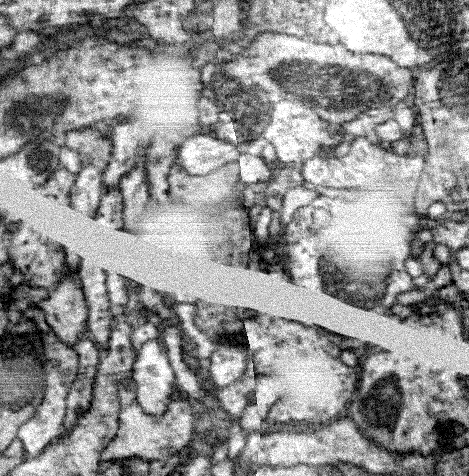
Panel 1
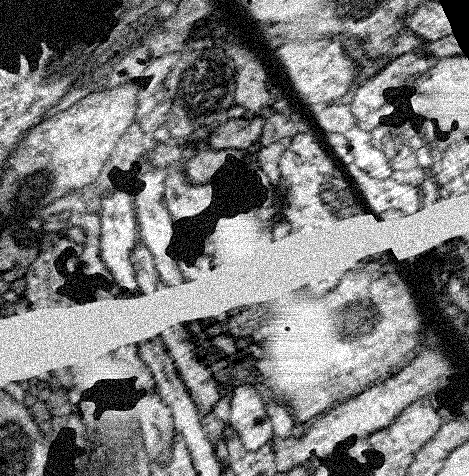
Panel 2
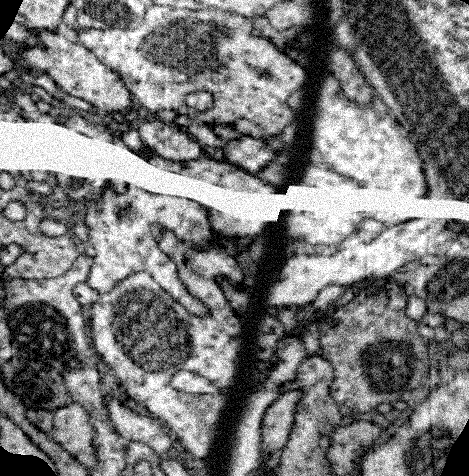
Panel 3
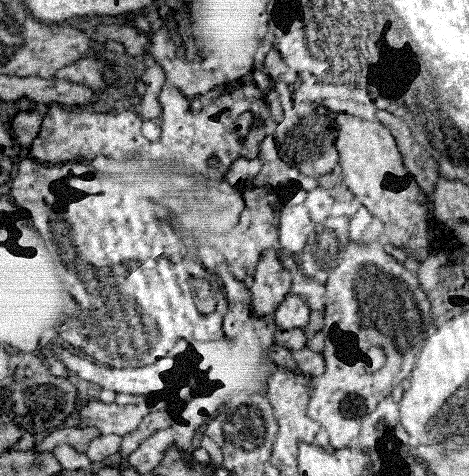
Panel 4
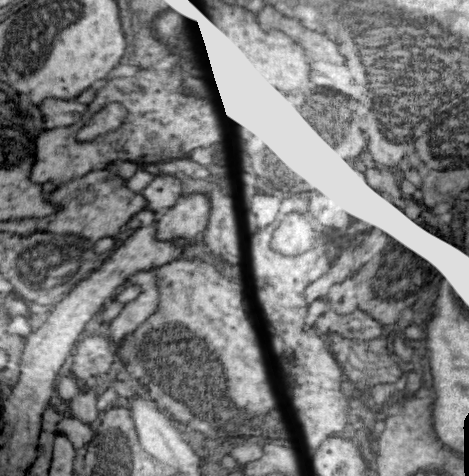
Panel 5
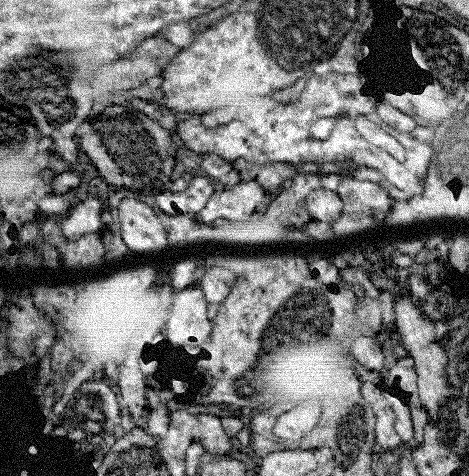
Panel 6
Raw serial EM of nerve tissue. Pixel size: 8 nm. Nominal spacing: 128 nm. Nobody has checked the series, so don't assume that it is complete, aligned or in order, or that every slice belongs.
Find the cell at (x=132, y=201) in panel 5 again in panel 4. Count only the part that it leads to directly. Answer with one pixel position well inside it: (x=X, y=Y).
(x=288, y=394)

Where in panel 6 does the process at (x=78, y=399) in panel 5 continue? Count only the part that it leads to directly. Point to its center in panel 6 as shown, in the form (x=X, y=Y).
(x=365, y=351)

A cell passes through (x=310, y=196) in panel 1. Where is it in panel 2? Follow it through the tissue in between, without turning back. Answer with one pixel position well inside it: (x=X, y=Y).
(x=269, y=156)

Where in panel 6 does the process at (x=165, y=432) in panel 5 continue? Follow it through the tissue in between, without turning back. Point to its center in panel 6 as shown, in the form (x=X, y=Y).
(x=295, y=424)

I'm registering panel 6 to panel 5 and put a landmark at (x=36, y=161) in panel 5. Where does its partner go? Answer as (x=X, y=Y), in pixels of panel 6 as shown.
(x=437, y=175)

